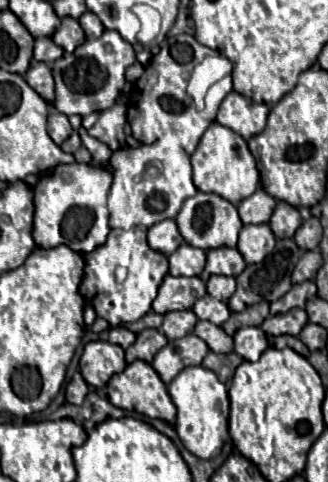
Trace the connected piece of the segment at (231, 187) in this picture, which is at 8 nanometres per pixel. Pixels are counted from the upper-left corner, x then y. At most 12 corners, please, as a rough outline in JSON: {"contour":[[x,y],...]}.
{"contour":[[214,122],[190,156],[194,186],[234,206],[260,186],[242,136]]}

